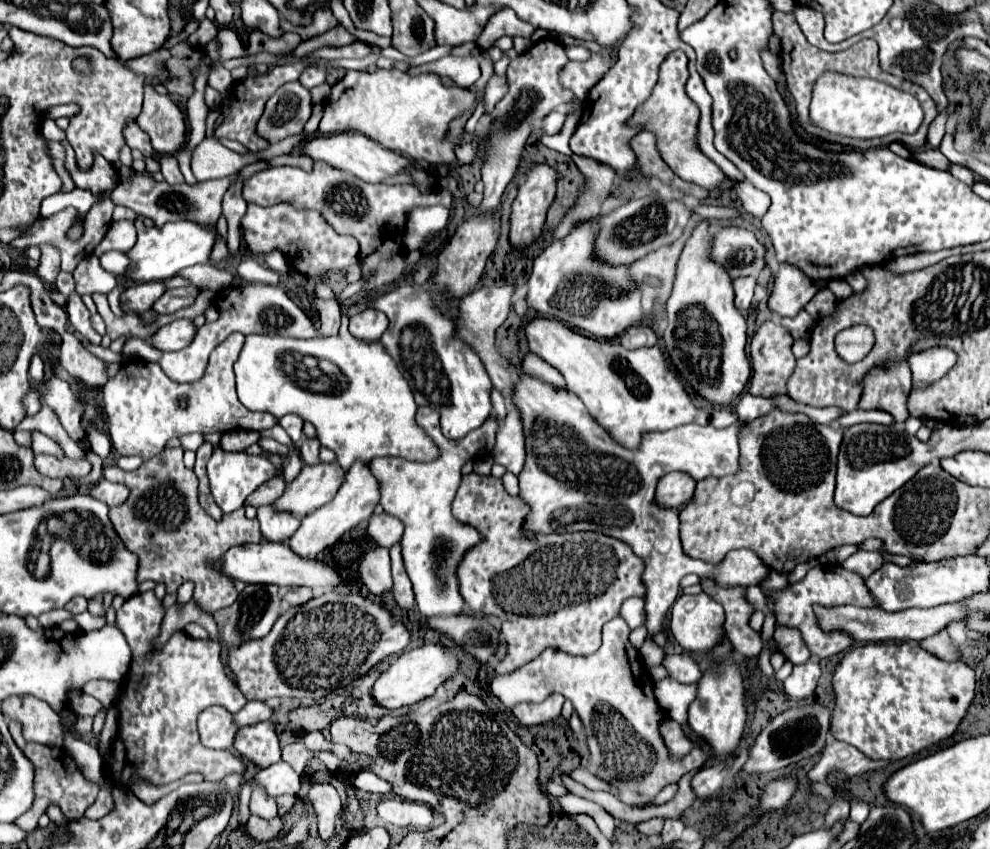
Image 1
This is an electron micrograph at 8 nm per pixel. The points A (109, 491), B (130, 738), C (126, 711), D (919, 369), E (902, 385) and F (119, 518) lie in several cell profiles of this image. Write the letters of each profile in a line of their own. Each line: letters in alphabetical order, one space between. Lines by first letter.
A
B C
D
E
F

